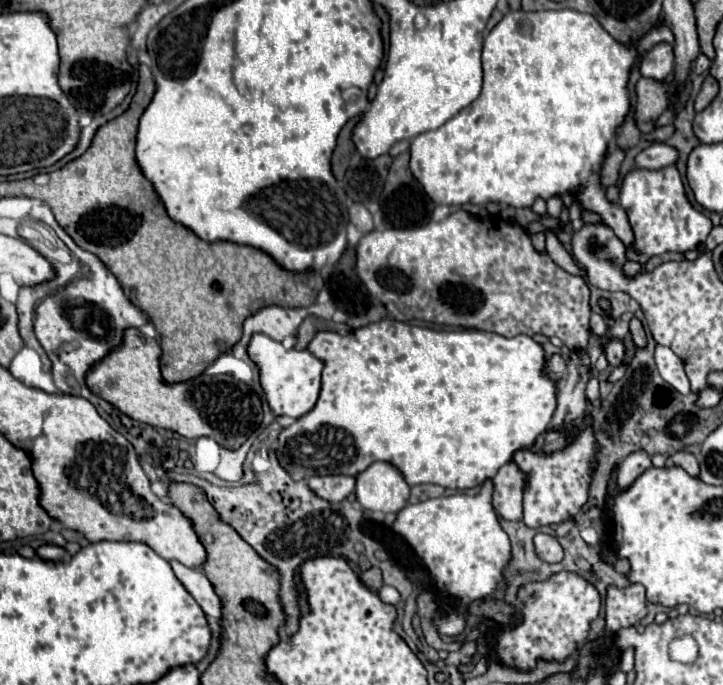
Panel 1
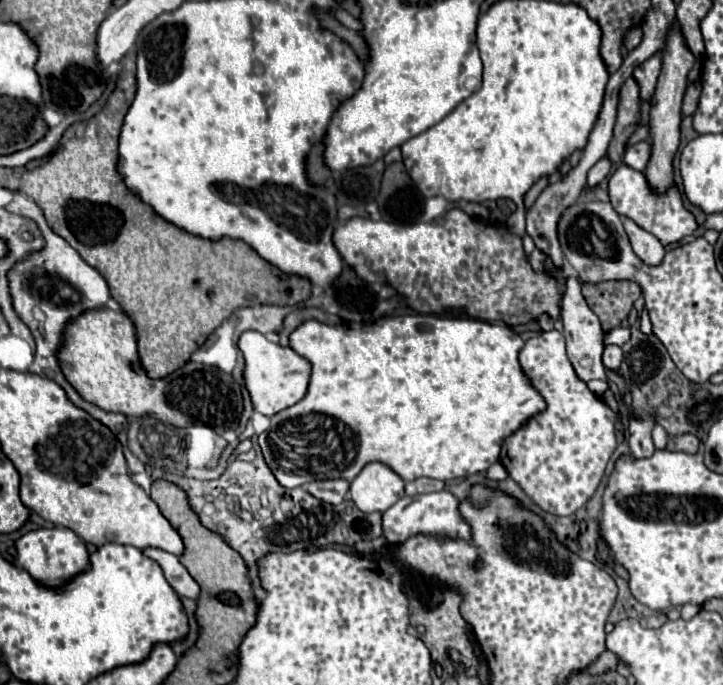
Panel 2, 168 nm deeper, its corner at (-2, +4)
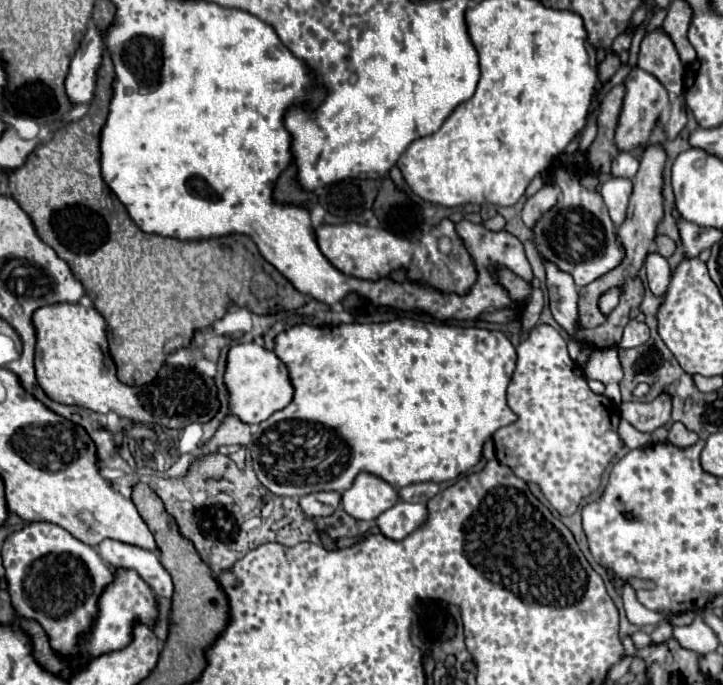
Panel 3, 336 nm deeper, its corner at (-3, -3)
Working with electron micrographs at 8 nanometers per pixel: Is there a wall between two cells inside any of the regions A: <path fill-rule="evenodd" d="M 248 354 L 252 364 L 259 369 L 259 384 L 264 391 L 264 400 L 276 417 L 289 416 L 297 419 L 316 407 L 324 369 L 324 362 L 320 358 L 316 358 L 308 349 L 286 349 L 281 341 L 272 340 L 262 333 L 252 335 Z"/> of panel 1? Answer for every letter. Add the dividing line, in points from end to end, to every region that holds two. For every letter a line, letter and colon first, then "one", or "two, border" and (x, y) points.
A: one

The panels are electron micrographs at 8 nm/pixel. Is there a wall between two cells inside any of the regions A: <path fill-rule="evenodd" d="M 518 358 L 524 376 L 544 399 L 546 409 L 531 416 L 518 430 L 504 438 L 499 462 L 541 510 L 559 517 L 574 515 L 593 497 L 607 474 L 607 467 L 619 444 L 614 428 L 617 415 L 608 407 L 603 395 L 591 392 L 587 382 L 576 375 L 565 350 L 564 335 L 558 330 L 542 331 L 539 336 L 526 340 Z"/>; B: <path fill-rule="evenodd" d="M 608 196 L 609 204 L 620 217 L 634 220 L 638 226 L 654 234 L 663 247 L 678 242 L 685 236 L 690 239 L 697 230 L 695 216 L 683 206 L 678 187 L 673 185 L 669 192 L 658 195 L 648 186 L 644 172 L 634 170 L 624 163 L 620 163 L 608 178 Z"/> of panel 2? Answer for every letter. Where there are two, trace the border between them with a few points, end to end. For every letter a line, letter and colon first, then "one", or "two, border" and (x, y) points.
A: one
B: one

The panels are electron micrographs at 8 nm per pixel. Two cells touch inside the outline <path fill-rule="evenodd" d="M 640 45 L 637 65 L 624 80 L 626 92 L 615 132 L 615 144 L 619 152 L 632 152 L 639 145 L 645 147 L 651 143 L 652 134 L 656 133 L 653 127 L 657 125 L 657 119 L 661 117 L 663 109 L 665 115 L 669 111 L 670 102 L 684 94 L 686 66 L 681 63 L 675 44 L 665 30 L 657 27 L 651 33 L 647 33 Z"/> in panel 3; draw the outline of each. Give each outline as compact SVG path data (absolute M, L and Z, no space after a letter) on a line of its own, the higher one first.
M662 27L647 33L641 41L637 67L655 75L667 89L670 100L684 94L684 73L686 66L681 63L671 37Z
M637 66L631 69L631 72L624 80L624 84L626 92L615 132L615 144L619 152L632 152L639 145L645 147L646 144L651 143L652 134L656 133L653 127L657 125L657 119L661 117L663 109L665 109L664 115L669 111L671 100L667 89L663 87L659 79Z

